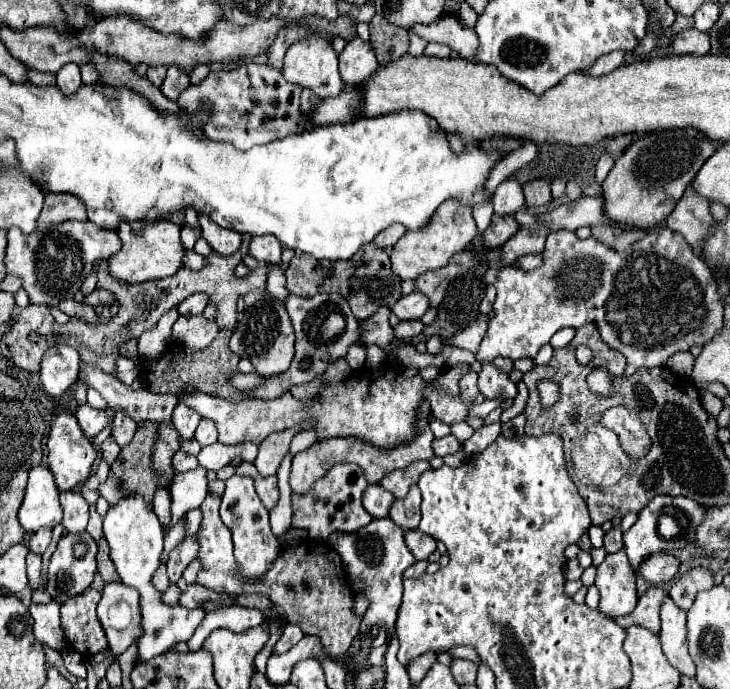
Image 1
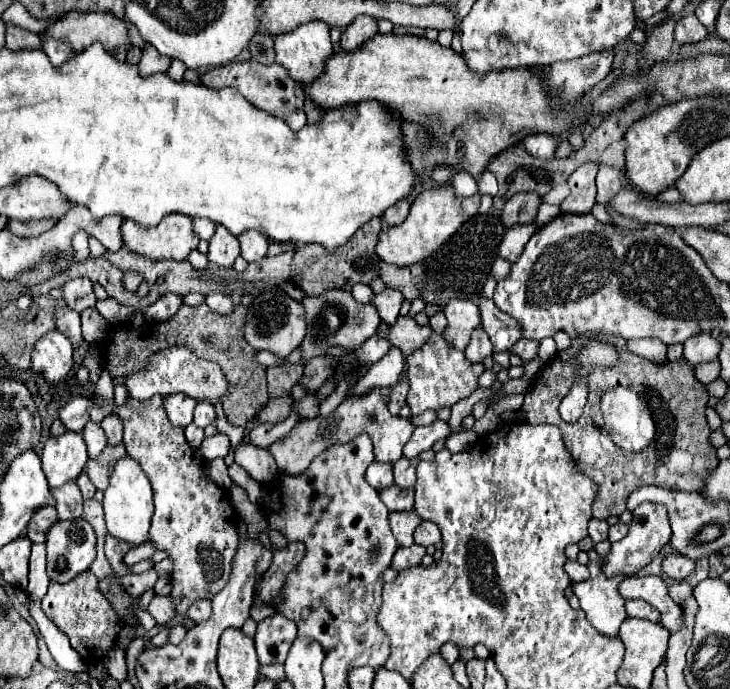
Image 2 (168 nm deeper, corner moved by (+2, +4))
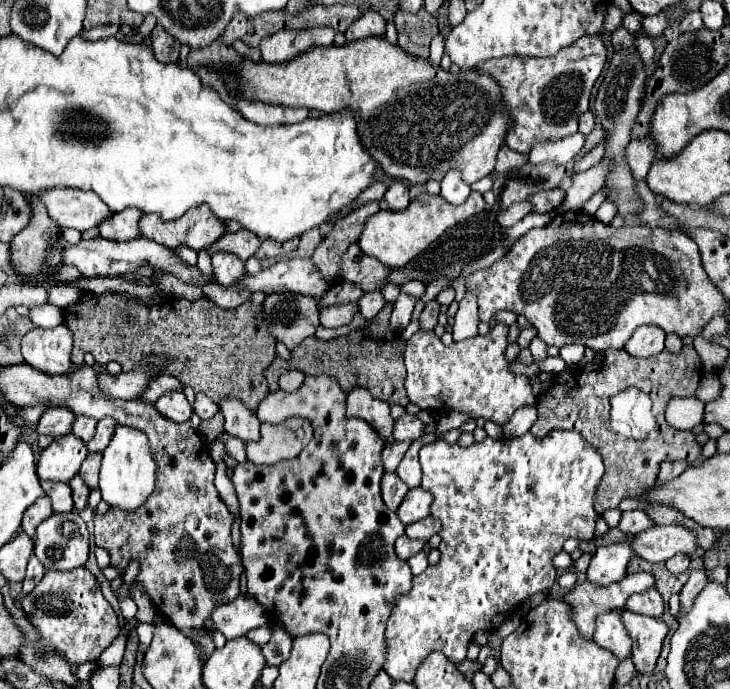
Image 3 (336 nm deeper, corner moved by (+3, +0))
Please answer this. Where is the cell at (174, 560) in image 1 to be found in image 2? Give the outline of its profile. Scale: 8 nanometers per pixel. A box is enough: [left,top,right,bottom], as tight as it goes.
[120,569,158,597]

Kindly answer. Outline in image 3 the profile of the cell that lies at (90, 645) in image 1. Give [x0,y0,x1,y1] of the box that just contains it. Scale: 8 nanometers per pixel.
[21,567,121,665]

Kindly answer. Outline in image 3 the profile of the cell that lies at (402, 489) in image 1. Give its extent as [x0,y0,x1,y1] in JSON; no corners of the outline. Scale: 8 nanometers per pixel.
[397,441,423,489]

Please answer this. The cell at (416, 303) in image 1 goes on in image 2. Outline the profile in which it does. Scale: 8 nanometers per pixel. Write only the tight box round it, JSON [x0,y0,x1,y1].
[372,287,404,323]

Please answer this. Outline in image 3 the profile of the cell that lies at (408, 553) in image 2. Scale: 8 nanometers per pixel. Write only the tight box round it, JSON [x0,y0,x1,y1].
[395,535,423,561]

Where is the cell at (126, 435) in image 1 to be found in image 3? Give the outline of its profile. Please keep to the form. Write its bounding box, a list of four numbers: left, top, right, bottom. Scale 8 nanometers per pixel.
[87,417,117,453]

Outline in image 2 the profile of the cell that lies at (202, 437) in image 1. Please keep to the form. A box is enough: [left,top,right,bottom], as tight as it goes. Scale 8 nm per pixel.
[194,401,216,427]

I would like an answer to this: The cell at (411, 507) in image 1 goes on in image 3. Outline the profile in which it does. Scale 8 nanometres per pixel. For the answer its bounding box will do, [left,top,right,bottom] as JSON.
[381,473,407,511]

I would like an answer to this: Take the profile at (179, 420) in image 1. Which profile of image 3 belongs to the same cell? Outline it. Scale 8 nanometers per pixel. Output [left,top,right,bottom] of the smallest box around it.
[155,391,193,423]

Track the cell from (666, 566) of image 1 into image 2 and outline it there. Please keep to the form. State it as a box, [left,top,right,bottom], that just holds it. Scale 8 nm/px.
[662,553,696,581]

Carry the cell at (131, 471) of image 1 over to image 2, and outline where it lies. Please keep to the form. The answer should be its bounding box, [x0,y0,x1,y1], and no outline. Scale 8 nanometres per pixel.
[86,443,126,491]

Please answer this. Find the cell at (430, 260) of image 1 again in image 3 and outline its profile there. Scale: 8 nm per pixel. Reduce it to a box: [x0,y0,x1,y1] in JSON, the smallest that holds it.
[359,193,485,269]

